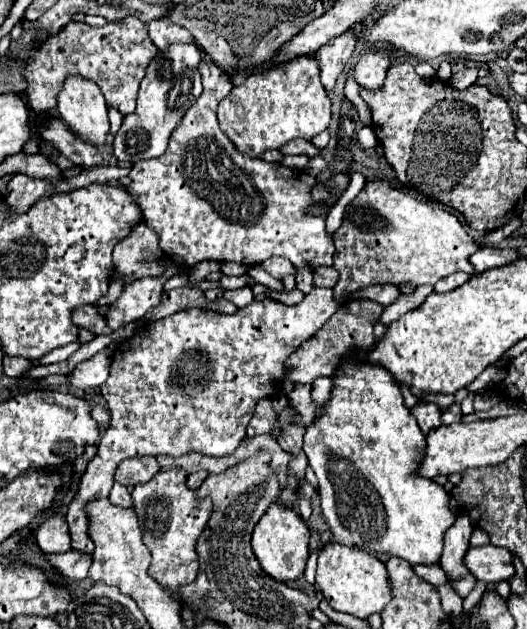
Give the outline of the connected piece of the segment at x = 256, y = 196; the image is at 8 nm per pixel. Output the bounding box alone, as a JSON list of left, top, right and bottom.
[129,19,335,269]

